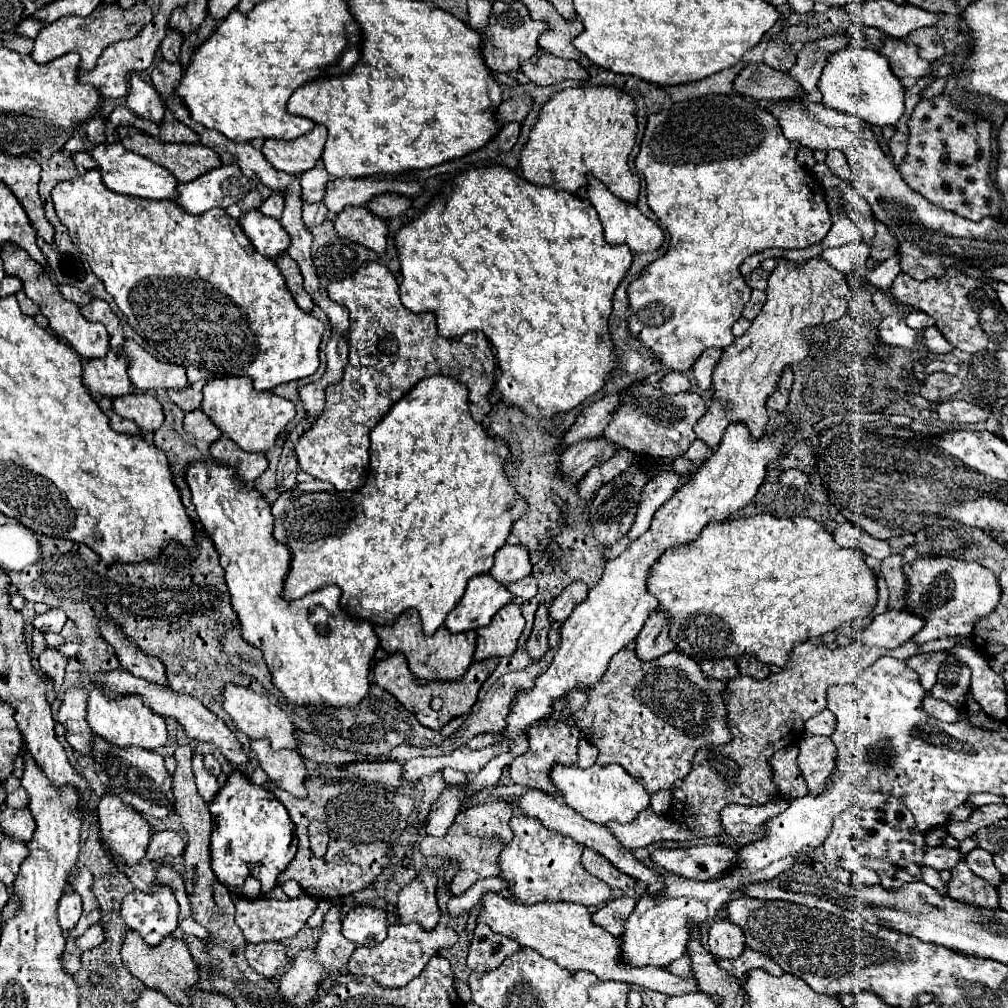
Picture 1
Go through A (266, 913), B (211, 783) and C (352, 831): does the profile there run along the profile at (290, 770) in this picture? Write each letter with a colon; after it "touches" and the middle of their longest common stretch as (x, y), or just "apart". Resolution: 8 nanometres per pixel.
A: apart
B: apart
C: touches (289, 791)

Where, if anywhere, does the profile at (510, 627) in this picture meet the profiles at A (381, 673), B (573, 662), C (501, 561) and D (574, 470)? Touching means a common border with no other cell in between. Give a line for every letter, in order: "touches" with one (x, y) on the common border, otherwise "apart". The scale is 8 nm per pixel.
A: touches (486, 658)
B: apart
C: apart
D: apart

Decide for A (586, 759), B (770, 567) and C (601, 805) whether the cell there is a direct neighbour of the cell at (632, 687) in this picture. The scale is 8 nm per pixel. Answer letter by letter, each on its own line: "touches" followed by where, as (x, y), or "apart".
A: touches (595, 746)
B: touches (688, 655)
C: touches (627, 772)

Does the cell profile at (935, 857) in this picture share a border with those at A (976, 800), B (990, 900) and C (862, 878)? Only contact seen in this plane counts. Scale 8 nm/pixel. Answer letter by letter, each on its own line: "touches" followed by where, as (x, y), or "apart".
A: apart
B: touches (957, 863)
C: apart

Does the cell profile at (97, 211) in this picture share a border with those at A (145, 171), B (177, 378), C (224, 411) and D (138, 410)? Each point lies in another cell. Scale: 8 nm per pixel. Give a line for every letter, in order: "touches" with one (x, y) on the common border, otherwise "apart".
A: touches (130, 195)
B: touches (183, 366)
C: touches (242, 375)
D: apart

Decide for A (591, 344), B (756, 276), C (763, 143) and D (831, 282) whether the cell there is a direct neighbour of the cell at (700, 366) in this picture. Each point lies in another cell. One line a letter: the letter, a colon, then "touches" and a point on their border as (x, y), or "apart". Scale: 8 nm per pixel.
A: apart
B: apart
C: touches (703, 351)
D: touches (714, 368)

